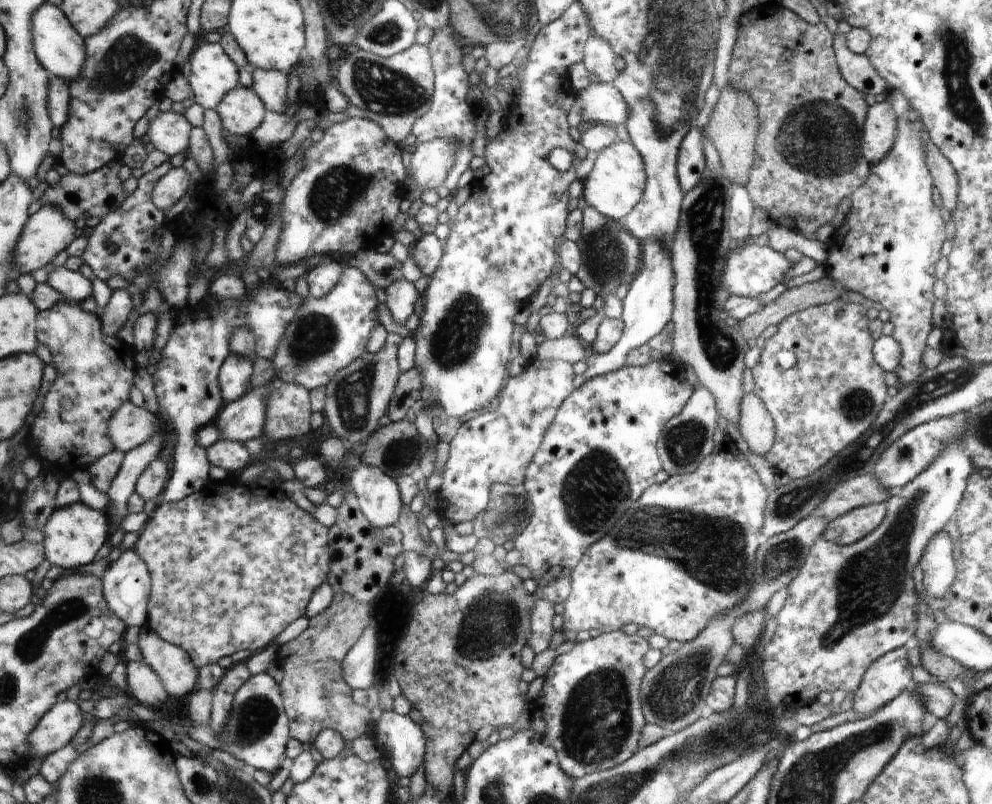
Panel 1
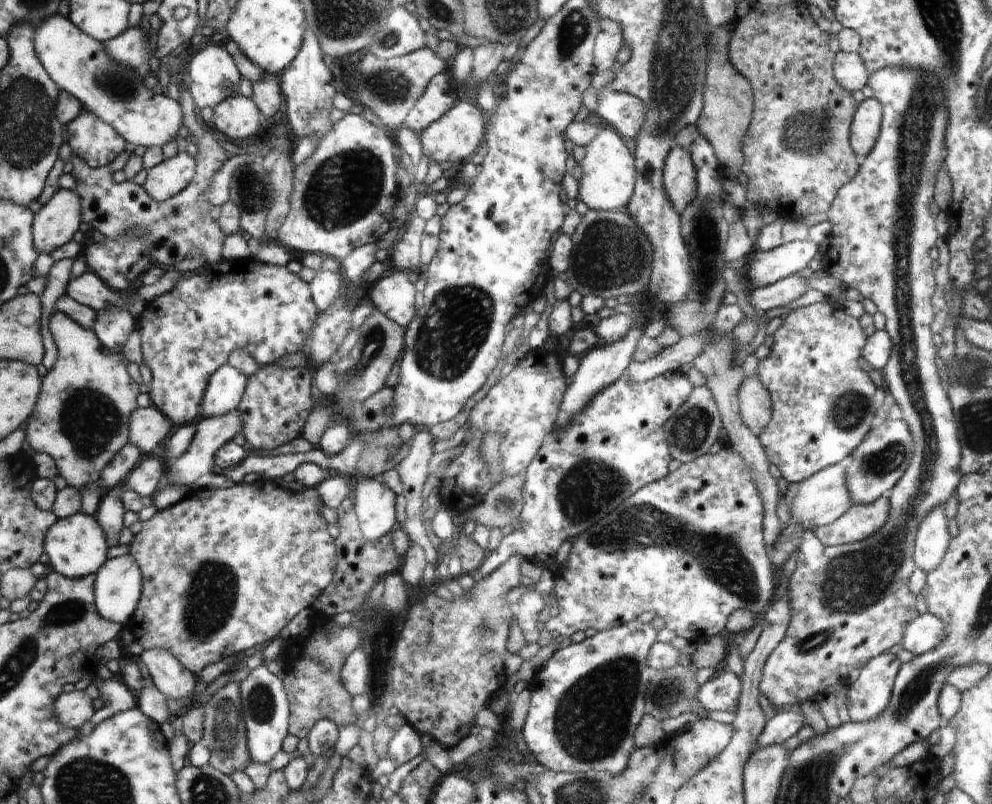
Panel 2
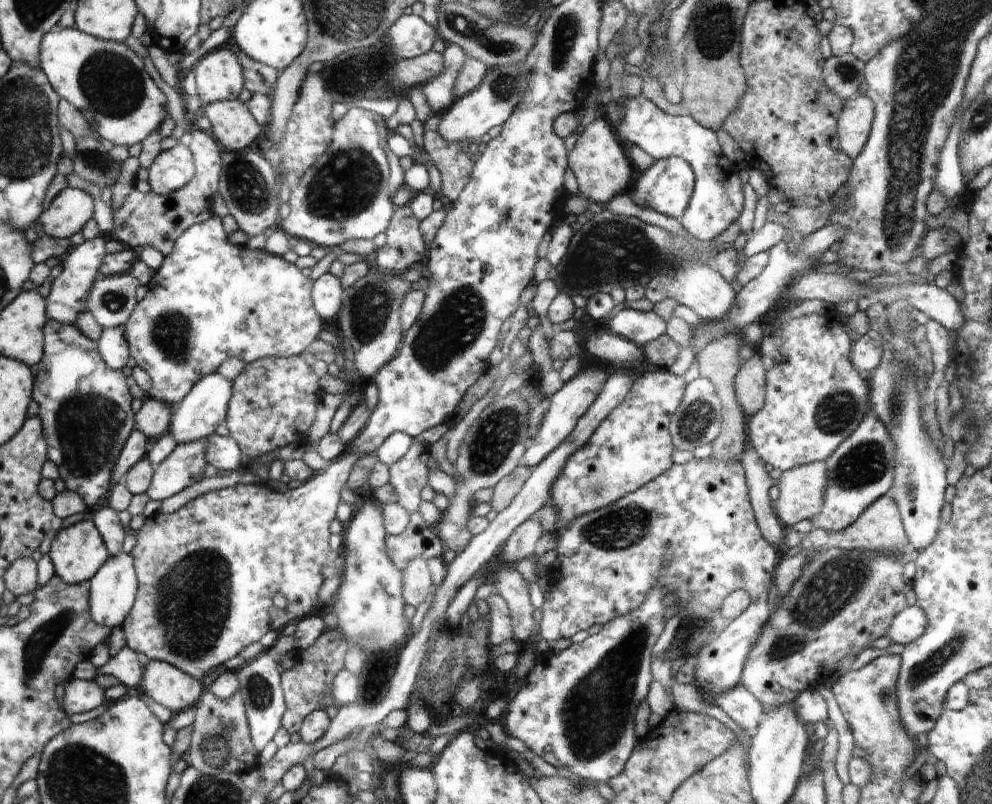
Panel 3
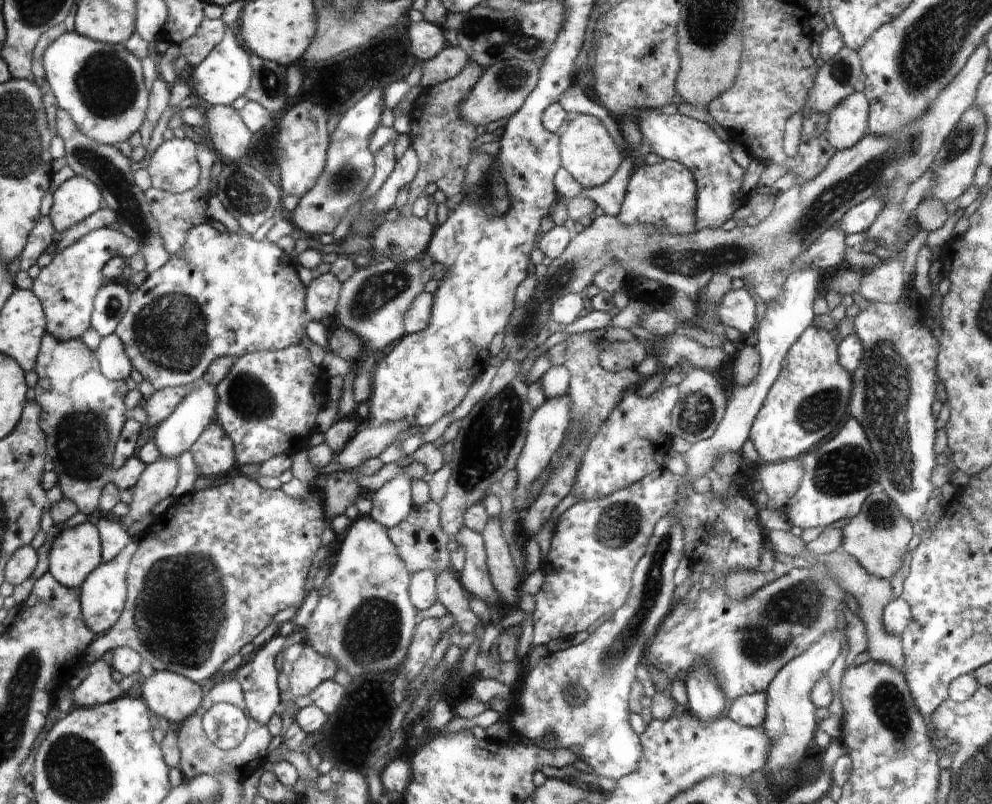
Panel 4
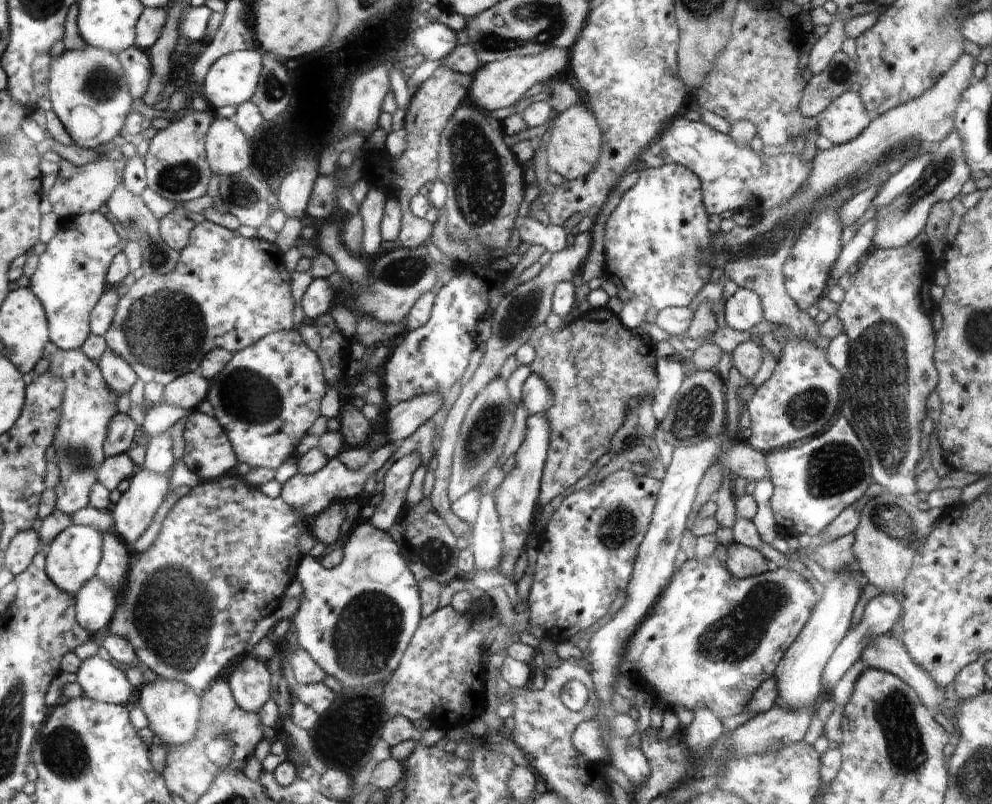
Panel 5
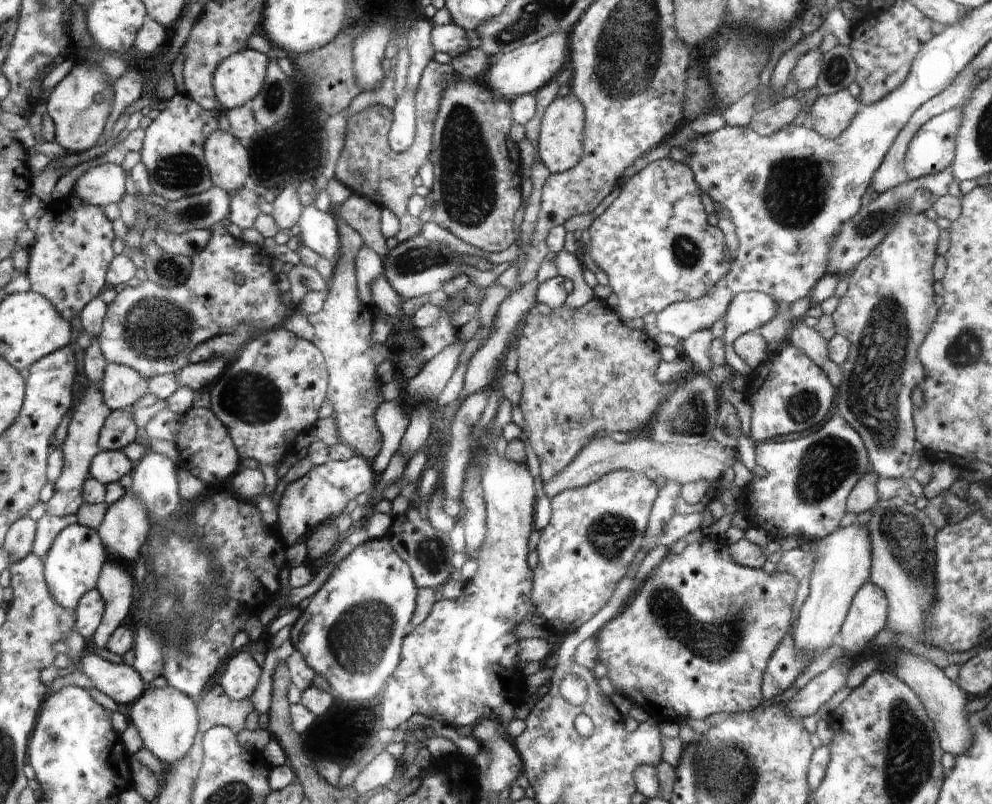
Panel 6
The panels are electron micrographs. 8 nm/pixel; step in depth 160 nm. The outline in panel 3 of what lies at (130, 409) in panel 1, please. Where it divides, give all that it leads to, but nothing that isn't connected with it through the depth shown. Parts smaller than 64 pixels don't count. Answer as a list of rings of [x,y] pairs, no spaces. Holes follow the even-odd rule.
[[[147,396],[136,417],[136,427],[150,438],[158,438],[169,431],[173,415],[172,404]]]

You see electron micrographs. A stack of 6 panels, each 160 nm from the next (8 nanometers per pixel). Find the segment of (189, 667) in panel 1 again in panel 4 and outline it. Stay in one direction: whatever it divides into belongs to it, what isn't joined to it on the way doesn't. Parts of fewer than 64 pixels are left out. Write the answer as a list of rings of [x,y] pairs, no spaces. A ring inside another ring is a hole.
[[[168,670],[155,671],[149,678],[141,679],[144,683],[142,684],[141,698],[148,710],[166,718],[169,723],[183,724],[190,716],[196,715],[199,711],[200,700],[202,700],[204,692],[198,683]]]

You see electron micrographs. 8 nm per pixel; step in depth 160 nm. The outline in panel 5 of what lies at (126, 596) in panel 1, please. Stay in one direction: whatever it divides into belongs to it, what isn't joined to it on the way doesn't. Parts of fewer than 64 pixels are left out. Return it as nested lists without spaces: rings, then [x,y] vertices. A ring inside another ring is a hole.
[[[95,578],[76,596],[76,618],[90,635],[103,633],[113,621],[119,594],[106,582]]]

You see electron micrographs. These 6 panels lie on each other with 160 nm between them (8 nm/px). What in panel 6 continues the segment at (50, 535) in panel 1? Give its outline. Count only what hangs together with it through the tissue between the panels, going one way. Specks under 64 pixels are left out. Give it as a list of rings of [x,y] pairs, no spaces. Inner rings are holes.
[[[80,523],[68,525],[61,530],[42,560],[45,581],[54,600],[61,604],[62,608],[72,611],[75,610],[82,596],[97,586],[97,580],[107,564],[105,545],[100,533],[97,529],[88,528]]]

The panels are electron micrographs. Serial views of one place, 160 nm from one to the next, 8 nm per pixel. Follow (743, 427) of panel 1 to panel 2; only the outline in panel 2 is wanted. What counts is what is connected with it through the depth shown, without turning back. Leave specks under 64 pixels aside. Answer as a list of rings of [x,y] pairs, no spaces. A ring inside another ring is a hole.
[[[745,376],[738,388],[739,412],[752,434],[760,436],[772,417],[772,400],[758,376]]]

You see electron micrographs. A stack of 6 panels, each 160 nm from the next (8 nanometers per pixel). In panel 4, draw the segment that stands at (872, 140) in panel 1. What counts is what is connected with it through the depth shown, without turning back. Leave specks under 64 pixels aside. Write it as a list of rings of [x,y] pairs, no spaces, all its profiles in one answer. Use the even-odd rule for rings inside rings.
[[[854,92],[842,100],[828,114],[826,134],[828,143],[835,150],[855,146],[867,133],[869,104],[863,92]]]

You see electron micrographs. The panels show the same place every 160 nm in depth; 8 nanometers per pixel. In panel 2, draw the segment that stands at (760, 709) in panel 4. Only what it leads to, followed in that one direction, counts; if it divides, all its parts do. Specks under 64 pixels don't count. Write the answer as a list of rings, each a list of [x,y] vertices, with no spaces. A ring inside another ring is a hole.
[[[722,672],[716,678],[698,688],[698,700],[709,713],[714,711],[736,712],[741,692],[740,678],[729,672]]]

